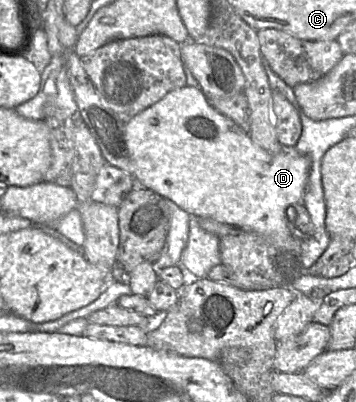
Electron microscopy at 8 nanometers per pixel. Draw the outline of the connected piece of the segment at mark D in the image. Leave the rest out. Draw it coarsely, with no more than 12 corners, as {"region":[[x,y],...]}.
{"region":[[185,86],[125,124],[138,185],[298,257],[311,162]]}

